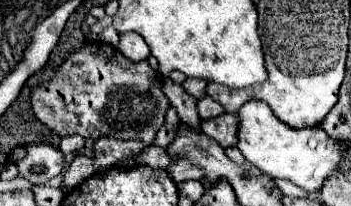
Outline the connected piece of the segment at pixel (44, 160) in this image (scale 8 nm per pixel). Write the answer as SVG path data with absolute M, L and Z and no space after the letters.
M30 145L28 155L16 161L20 177L28 179L32 185L42 185L54 175L62 173L64 155L52 145Z

